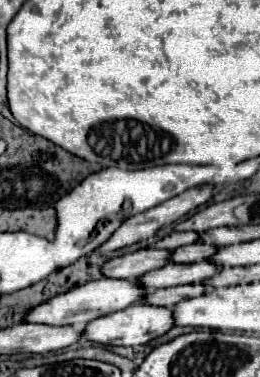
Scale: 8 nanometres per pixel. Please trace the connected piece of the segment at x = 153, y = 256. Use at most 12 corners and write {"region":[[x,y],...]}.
{"region":[[139,249],[107,261],[103,275],[137,279],[173,263],[173,251]]}

